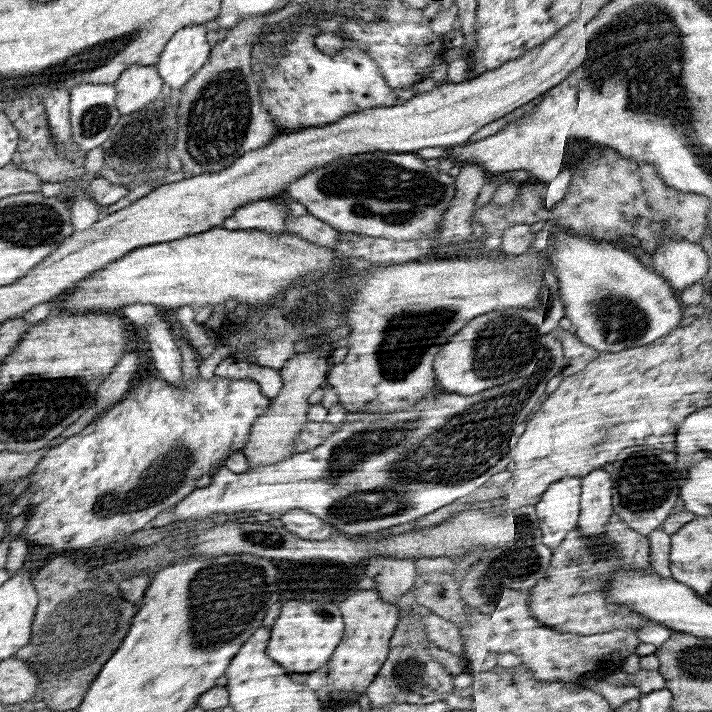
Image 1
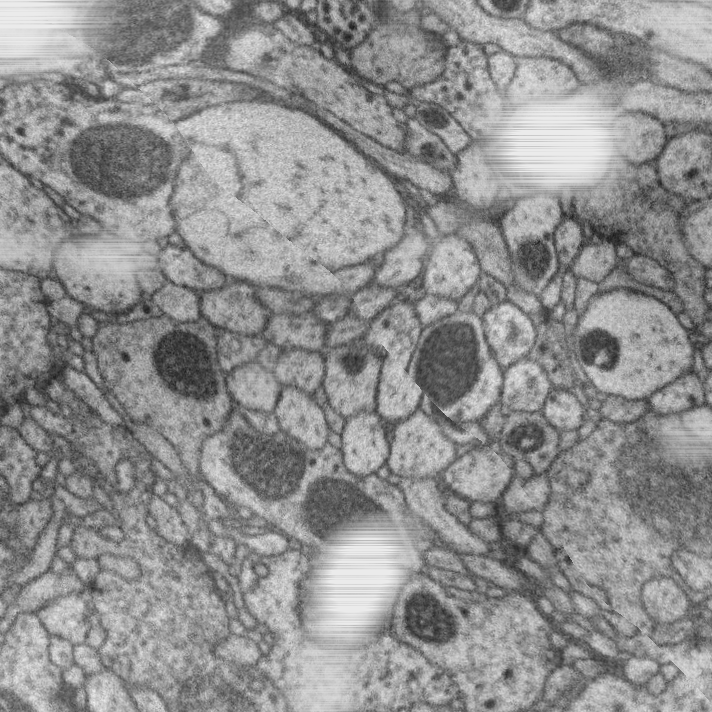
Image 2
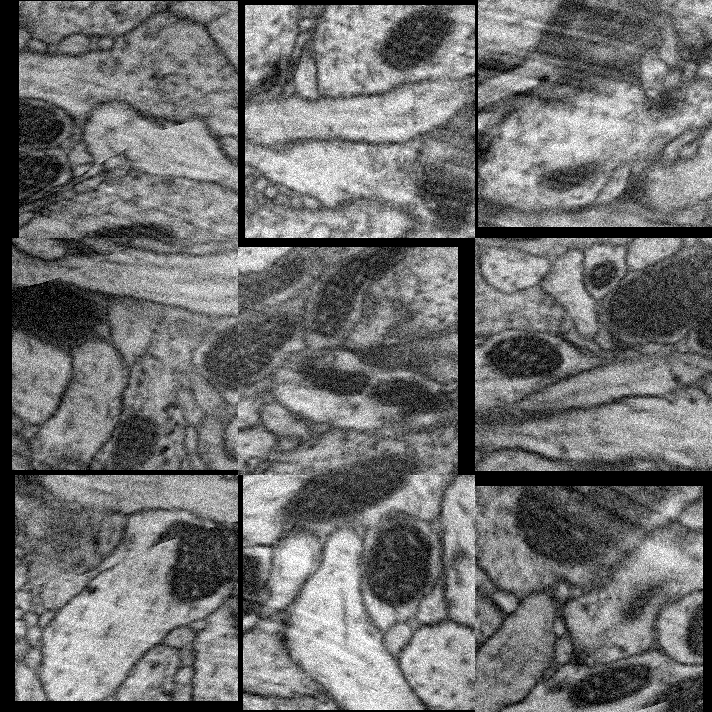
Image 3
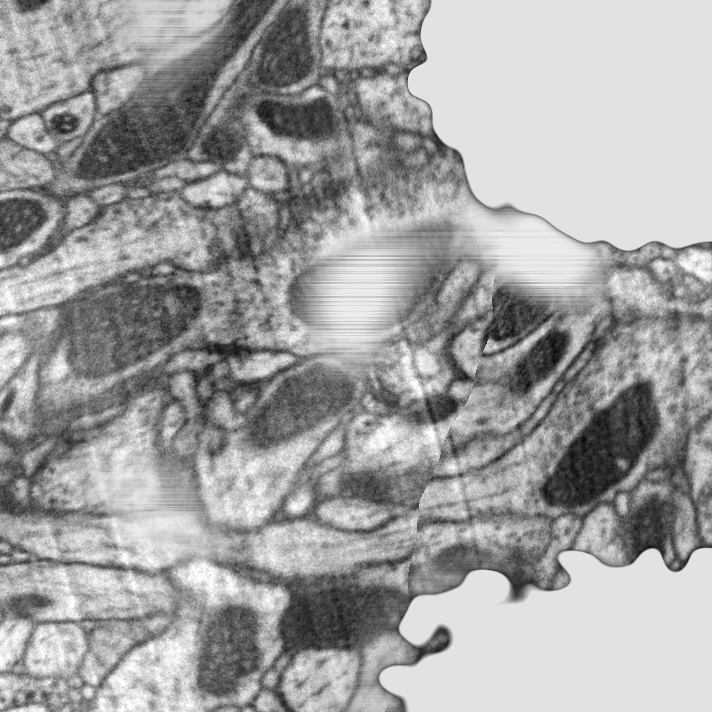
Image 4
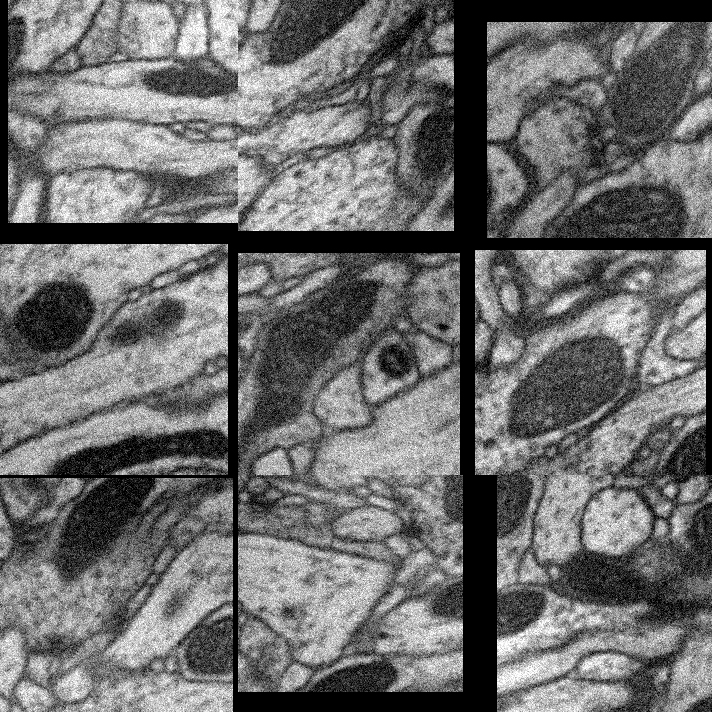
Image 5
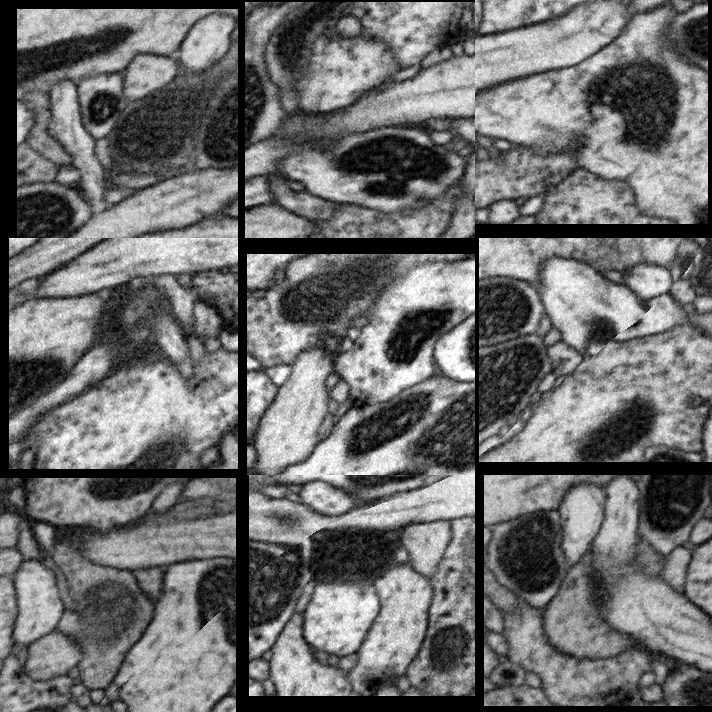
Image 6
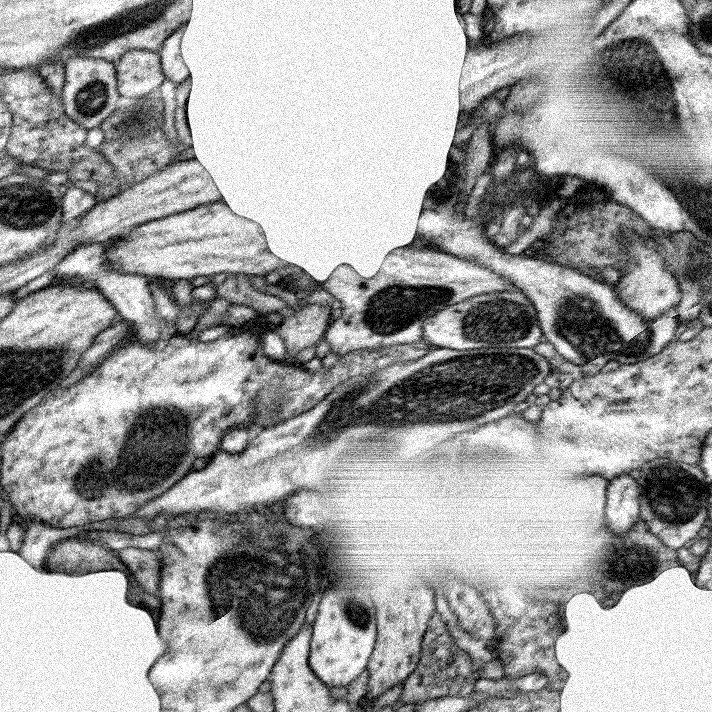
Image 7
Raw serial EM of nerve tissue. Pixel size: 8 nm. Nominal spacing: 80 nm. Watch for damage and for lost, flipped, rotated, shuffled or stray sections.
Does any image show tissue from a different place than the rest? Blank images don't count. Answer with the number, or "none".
2

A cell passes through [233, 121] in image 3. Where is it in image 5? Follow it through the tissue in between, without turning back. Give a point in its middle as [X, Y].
[35, 700]

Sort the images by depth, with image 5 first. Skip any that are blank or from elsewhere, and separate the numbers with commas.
5, 4, 3, 6, 1, 7

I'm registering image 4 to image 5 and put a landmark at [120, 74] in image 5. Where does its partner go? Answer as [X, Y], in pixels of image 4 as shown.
[92, 607]

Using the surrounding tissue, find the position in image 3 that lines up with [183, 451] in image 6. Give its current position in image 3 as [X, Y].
[622, 160]

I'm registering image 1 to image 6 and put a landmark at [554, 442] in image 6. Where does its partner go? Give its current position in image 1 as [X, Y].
[539, 455]

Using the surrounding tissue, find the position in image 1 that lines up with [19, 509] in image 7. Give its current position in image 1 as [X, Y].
[26, 529]

